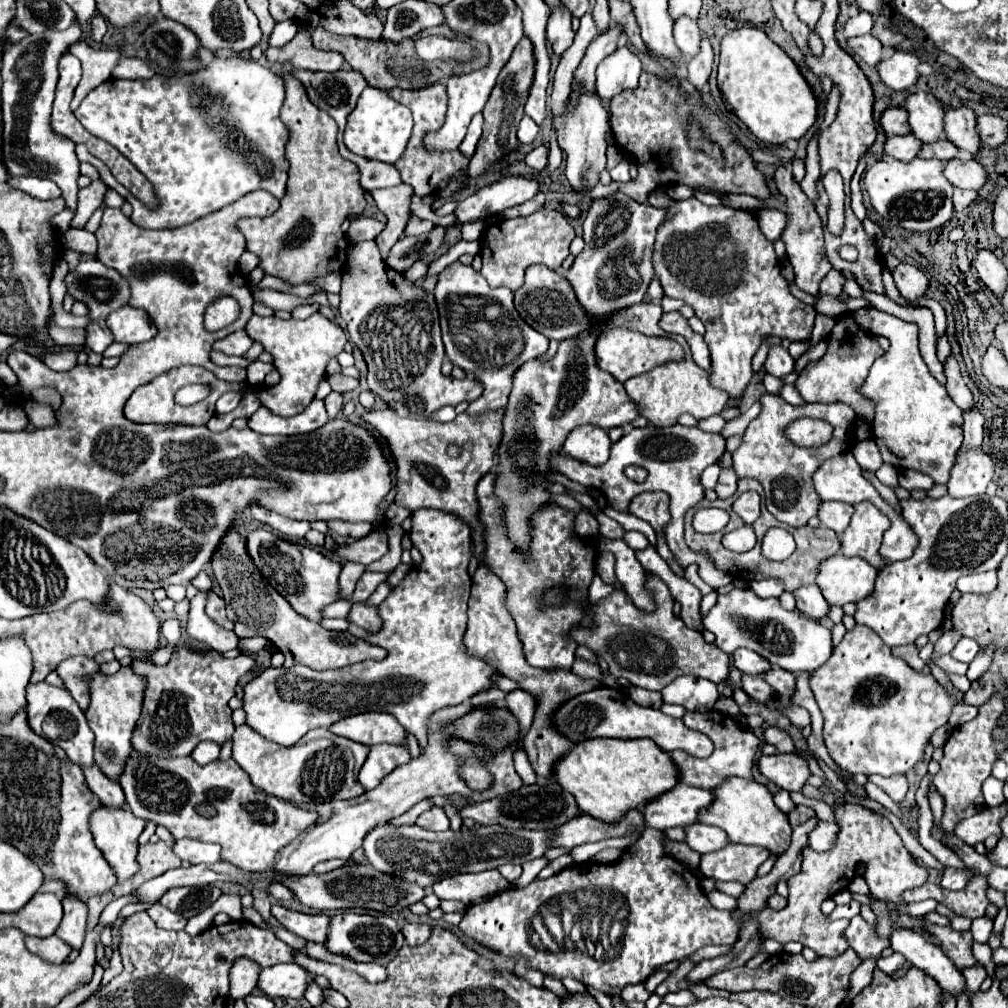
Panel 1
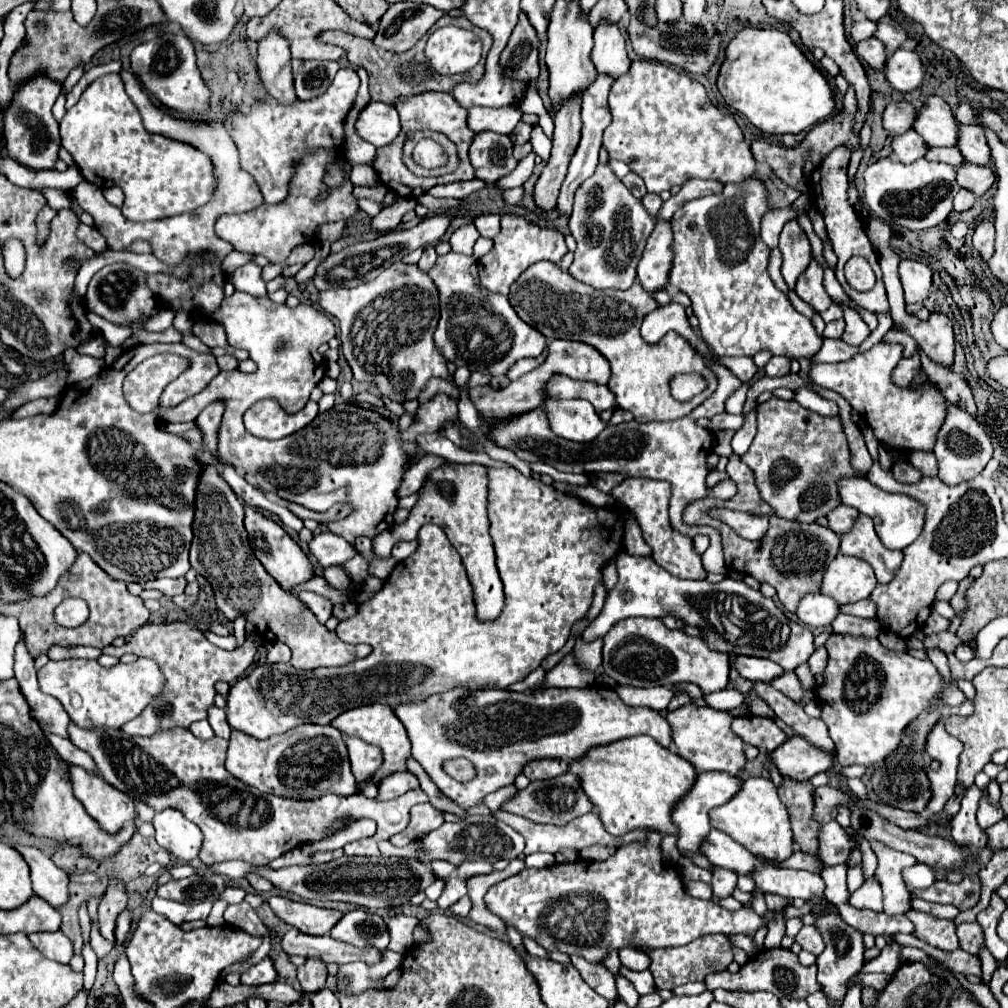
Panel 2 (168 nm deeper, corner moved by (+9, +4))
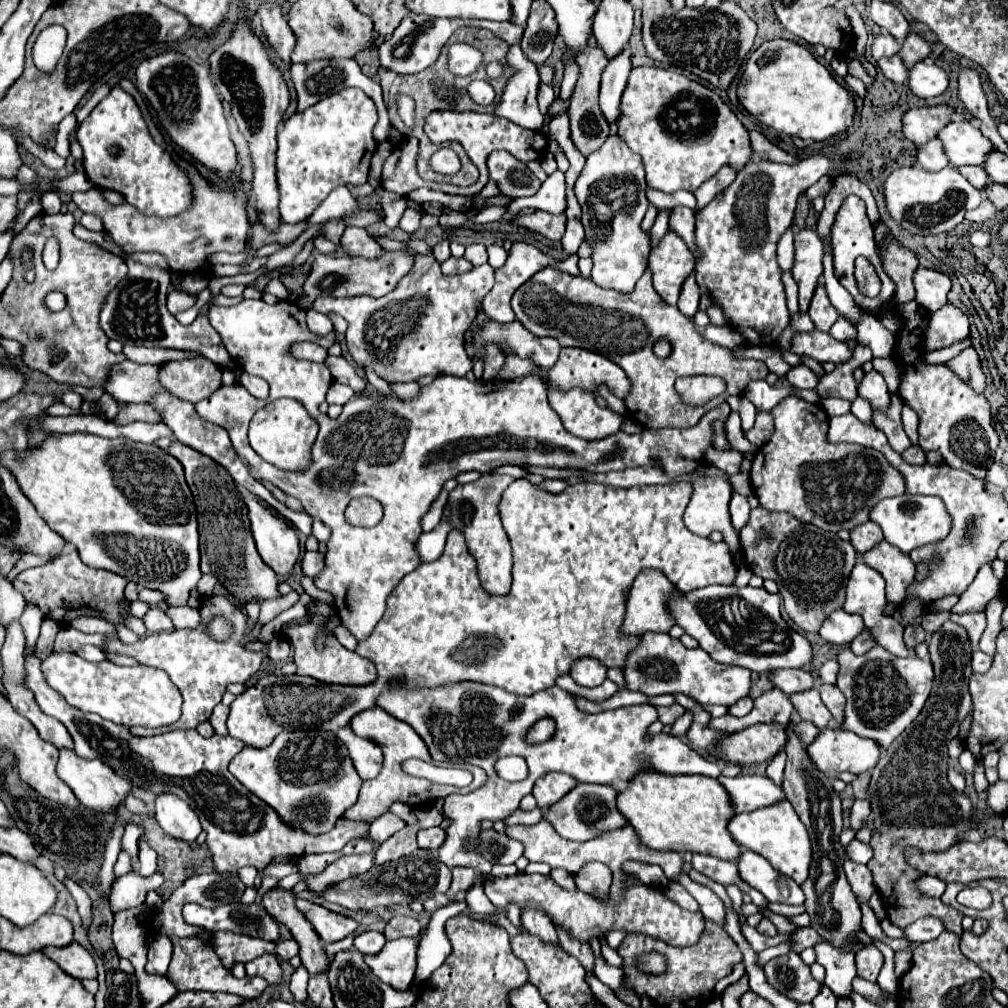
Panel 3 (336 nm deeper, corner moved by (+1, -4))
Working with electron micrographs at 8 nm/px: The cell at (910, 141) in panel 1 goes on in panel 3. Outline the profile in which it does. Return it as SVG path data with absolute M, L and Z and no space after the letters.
M931 139L917 151L917 165L927 171L939 171L949 165L949 159L943 151L943 143L939 139Z

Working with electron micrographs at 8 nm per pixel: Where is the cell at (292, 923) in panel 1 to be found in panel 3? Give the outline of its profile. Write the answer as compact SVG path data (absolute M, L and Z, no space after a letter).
M297 899L297 907L299 911L311 921L311 925L315 927L317 935L325 941L325 943L335 943L345 939L347 935L351 935L357 929L357 921L353 921L347 915L329 911L317 903L305 901L305 899Z

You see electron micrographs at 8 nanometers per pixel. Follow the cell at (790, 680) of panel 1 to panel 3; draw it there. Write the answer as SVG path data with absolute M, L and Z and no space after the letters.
M817 687L811 691L791 695L791 703L793 703L795 711L801 715L801 719L815 723L819 729L825 729L833 719L829 709L823 705Z

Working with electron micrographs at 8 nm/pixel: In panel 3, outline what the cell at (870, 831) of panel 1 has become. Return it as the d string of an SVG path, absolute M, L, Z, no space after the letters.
M829 943L815 945L817 963L821 963L827 971L825 985L837 995L847 997L851 993L851 981L857 975L855 973L855 955L837 951Z

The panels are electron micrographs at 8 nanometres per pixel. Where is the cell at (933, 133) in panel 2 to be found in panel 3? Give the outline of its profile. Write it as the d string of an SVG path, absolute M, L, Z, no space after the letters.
M953 121L943 131L939 139L947 151L947 157L953 167L961 165L983 165L985 157L995 149L993 143L983 137L983 133L971 121Z

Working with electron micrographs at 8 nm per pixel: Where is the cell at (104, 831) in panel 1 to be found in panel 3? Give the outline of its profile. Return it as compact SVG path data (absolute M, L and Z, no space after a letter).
M59 749L57 775L71 787L71 791L83 805L87 805L97 813L109 813L117 809L117 805L131 791L131 783L127 783L127 779L123 779L111 767L107 767L107 763L103 763L101 759L83 759L75 755L75 751L71 749Z

